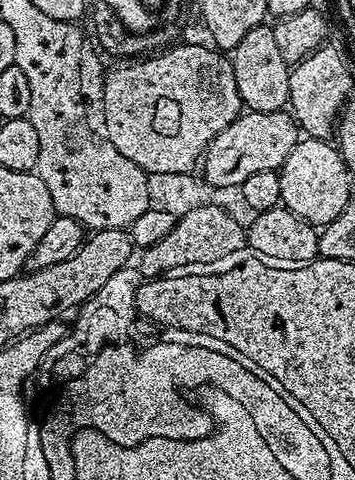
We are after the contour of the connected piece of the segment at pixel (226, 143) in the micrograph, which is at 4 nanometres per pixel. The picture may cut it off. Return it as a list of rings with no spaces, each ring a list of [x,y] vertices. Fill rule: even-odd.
[[[240,112],[239,117],[233,119],[233,123],[229,123],[229,127],[225,127],[225,131],[221,131],[208,145],[201,162],[202,180],[213,187],[233,187],[243,185],[249,175],[261,171],[278,171],[300,139],[301,130],[290,112]]]

